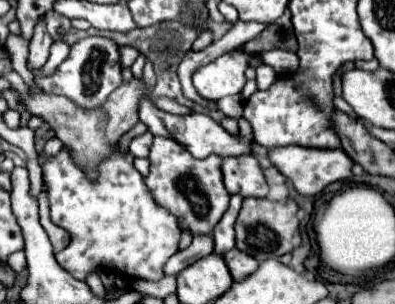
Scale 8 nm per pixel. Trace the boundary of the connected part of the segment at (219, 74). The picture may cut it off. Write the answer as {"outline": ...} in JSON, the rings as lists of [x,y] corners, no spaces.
{"outline":[[[231,51],[211,61],[207,67],[199,67],[193,75],[197,93],[207,101],[217,101],[227,95],[235,95],[245,85],[245,69],[251,59],[245,51]]]}

